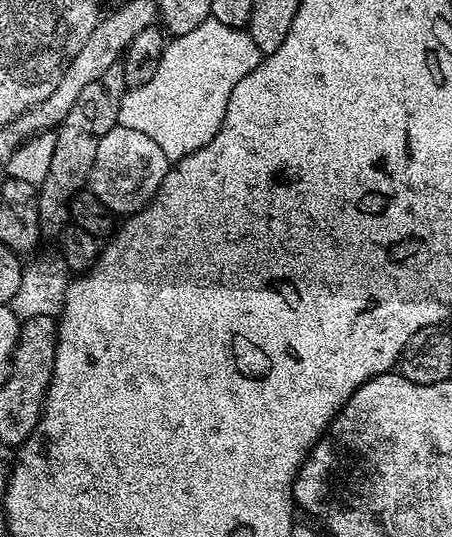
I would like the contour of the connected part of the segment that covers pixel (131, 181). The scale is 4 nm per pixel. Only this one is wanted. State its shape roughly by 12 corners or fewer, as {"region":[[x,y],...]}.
{"region":[[118,124],[87,185],[112,213],[139,212],[168,168],[149,135]]}

